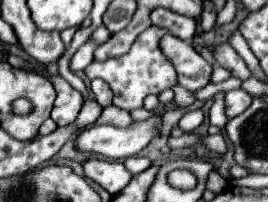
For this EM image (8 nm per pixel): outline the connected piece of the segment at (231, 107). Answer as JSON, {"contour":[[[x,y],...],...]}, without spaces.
{"contour":[[[240,88],[238,90],[230,90],[226,94],[226,116],[228,116],[228,120],[238,116],[238,114],[242,114],[250,106],[250,102],[252,102],[250,94],[240,92]]]}

